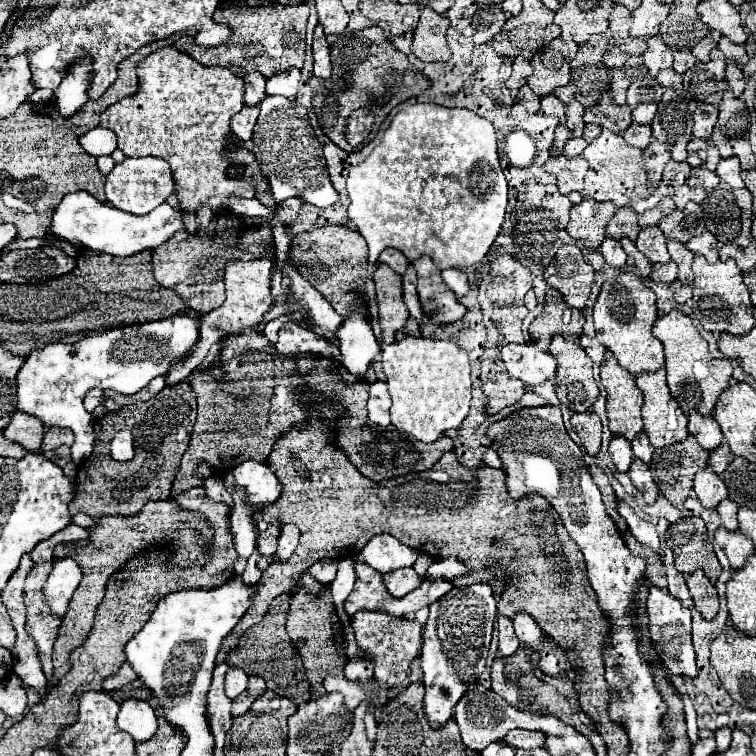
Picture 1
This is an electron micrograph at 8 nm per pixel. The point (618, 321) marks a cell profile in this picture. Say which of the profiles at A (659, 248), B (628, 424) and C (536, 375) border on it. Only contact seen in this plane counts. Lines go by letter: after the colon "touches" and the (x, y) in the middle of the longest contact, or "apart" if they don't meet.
A: apart
B: touches (621, 365)
C: apart

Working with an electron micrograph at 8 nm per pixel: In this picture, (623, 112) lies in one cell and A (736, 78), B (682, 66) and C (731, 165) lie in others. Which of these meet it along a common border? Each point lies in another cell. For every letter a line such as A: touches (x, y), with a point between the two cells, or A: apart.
A: apart
B: apart
C: apart

